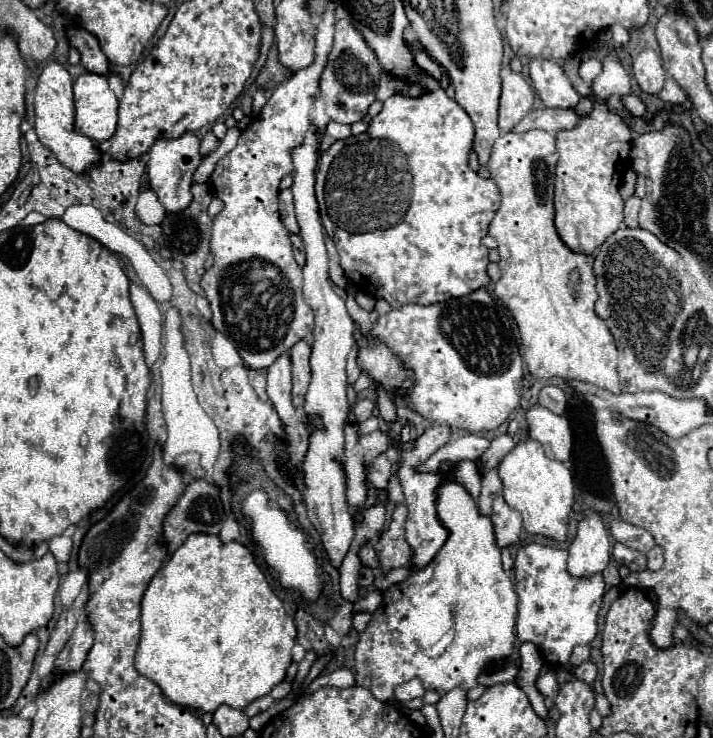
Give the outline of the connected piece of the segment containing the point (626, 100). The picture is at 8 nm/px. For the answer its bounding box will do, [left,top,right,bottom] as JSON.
[621,92,647,118]

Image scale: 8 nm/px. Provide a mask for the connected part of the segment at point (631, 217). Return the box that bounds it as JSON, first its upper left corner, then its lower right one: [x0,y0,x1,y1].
[625,198,641,228]

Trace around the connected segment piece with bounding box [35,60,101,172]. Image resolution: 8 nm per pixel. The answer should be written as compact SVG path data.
M51 60L45 64L35 88L35 132L39 136L39 142L47 146L63 166L71 168L73 172L85 172L87 166L93 166L95 162L99 162L101 154L95 142L91 142L89 138L83 138L73 130L73 116L75 116L73 80L65 70L65 66Z

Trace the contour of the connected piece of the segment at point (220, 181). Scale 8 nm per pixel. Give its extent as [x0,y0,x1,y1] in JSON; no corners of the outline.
[201,4,335,370]

